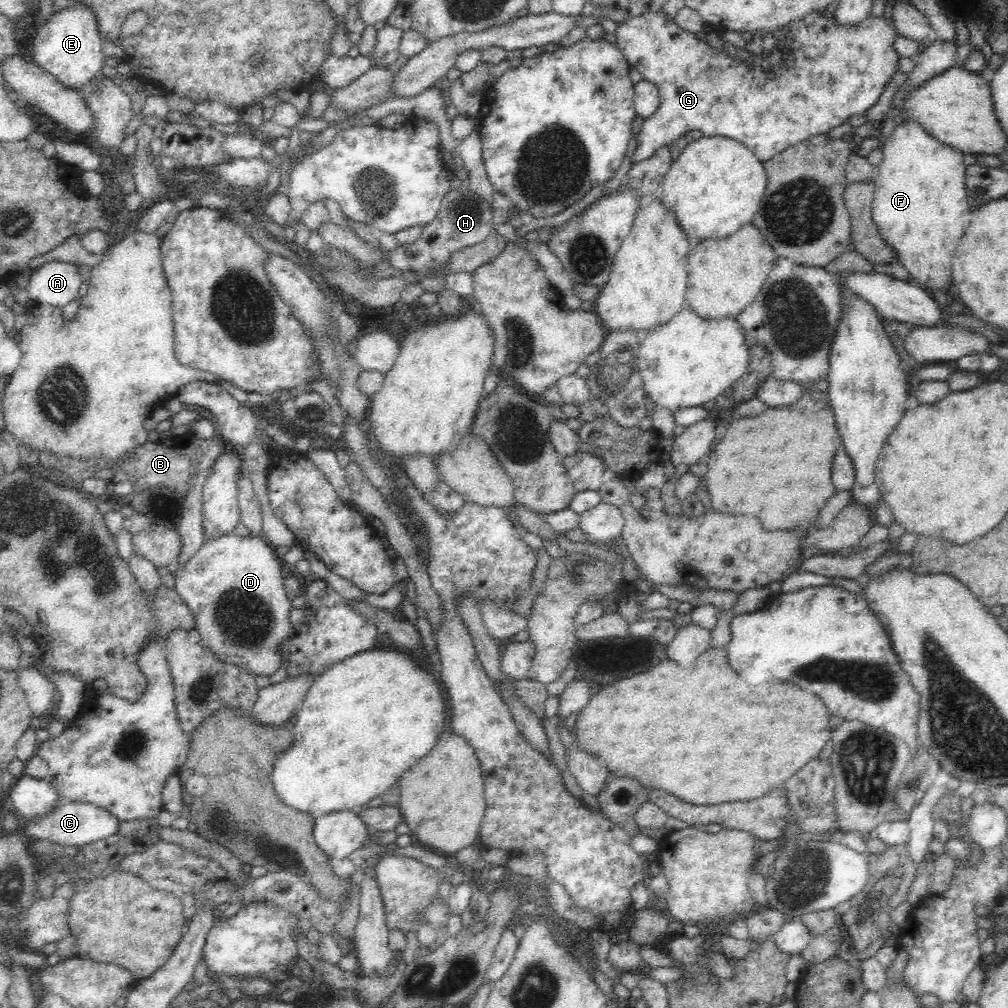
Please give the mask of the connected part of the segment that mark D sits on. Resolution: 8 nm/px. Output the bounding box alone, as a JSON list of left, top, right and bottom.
[175,532,293,676]

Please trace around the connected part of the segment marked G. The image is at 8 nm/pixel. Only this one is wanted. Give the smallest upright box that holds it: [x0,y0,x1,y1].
[616,11,899,162]

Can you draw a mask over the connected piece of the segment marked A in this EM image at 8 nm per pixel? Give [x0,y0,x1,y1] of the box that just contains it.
[27,262,82,309]

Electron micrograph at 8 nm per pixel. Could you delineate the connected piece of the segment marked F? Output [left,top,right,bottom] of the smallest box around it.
[870,121,970,294]

